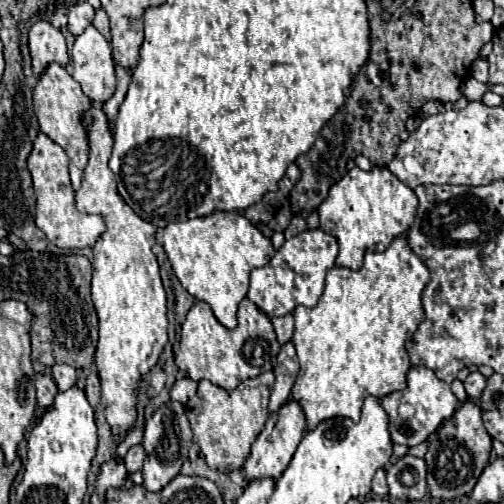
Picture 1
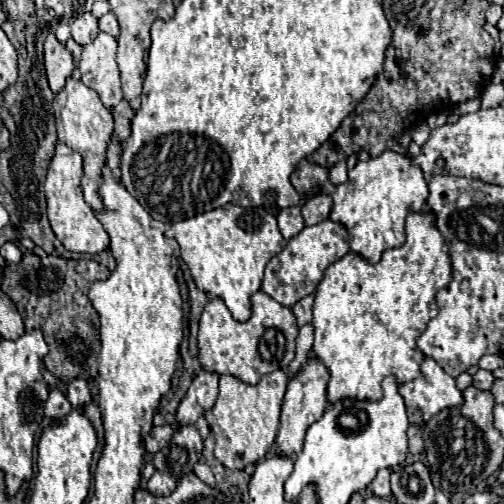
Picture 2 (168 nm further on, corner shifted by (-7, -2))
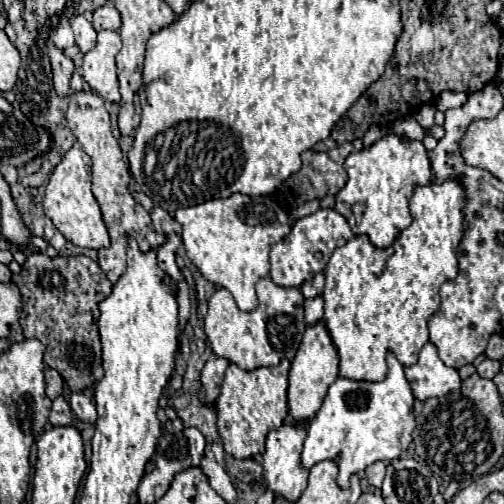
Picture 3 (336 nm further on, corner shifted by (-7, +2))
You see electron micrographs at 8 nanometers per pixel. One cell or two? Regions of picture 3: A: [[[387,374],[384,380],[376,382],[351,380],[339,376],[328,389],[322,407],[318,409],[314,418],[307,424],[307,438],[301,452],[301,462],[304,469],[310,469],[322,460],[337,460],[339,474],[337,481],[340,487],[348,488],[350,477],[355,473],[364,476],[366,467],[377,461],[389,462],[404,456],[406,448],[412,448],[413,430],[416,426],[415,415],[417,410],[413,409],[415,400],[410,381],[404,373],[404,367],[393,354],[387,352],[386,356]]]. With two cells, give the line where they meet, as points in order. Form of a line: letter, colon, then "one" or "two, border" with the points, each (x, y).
A: one

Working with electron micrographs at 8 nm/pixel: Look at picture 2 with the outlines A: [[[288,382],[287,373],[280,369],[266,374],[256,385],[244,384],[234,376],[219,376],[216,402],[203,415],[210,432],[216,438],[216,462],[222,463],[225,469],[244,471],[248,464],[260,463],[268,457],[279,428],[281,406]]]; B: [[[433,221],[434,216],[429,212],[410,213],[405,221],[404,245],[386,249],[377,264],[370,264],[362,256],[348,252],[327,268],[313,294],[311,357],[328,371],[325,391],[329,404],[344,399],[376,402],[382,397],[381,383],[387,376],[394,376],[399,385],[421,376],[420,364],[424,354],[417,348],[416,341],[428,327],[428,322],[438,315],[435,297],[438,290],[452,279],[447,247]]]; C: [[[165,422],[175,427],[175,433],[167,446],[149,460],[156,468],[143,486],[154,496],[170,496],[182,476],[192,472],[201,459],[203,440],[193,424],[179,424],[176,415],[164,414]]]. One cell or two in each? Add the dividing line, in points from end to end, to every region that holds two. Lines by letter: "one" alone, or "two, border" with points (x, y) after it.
A: one
B: one
C: one

